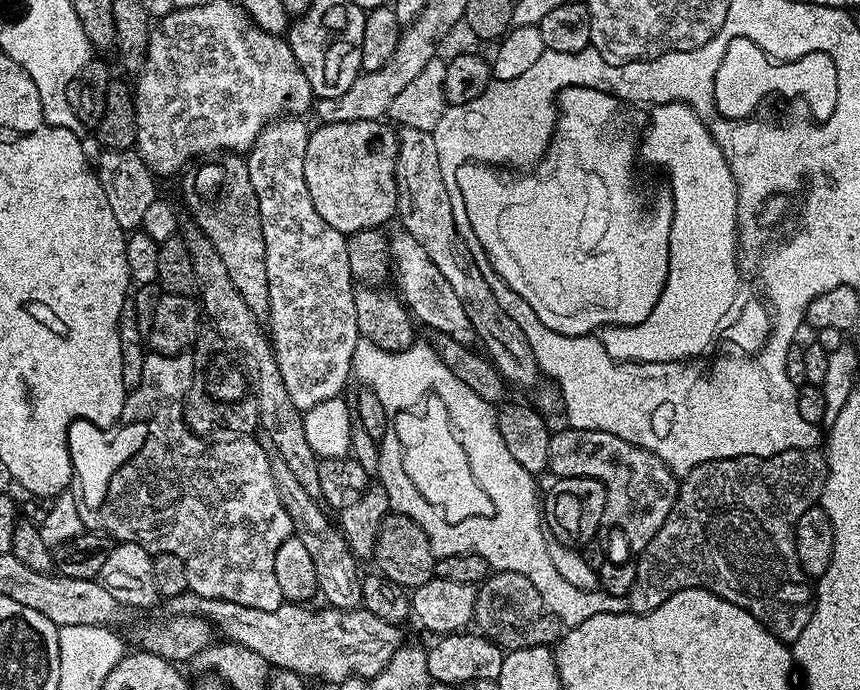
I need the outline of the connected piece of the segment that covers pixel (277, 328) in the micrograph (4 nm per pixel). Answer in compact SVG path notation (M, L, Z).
M300 118L273 120L264 127L246 156L250 182L254 186L254 194L258 194L258 210L266 242L266 276L270 278L270 310L266 324L290 402L301 410L318 406L318 402L326 402L326 398L334 398L345 391L343 388L348 384L348 376L350 380L353 375L352 359L356 345L362 340L358 318L354 314L354 279L345 233L322 222L322 214L314 210L310 190L306 190L306 146L310 128L304 122Z

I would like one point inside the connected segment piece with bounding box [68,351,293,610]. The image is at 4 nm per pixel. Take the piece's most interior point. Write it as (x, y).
(128, 492)

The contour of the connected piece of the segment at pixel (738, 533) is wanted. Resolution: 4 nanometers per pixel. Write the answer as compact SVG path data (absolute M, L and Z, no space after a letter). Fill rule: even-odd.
M795 448L773 456L739 456L738 458L711 460L705 464L697 464L694 470L690 470L687 476L679 481L676 489L676 501L666 522L662 522L662 530L658 530L658 534L655 534L653 540L649 542L643 552L639 553L638 559L635 561L634 586L627 594L629 609L633 612L649 612L662 606L662 602L666 602L666 598L678 594L678 590L705 588L726 598L726 602L734 602L734 606L742 606L742 610L754 614L754 618L758 618L758 622L762 622L762 626L766 626L766 630L770 630L779 640L785 642L796 640L798 634L802 634L802 630L806 630L806 622L810 622L814 603L813 585L806 582L804 571L796 557L796 523L798 518L802 518L802 514L807 508L813 507L819 501L820 491L824 489L825 471L825 453L815 448Z

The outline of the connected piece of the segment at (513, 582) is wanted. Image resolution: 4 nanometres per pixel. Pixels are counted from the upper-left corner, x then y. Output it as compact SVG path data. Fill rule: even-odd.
M493 571L476 589L472 614L474 628L479 635L493 640L505 650L552 646L562 635L562 625L556 615L542 602L542 594L522 574Z

